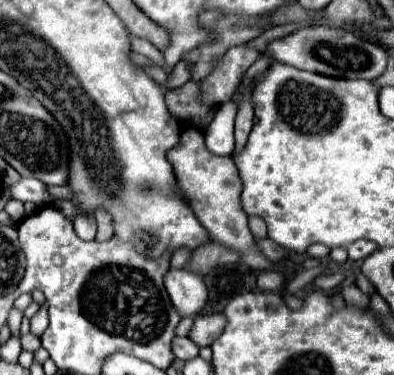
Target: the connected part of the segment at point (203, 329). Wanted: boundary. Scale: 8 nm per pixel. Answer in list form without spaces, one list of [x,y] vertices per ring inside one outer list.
[[[209,313],[209,315],[197,315],[193,329],[189,333],[189,337],[199,345],[199,347],[209,347],[213,343],[213,339],[217,339],[217,335],[221,335],[221,331],[225,329],[225,313]]]

